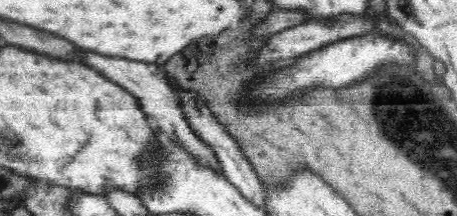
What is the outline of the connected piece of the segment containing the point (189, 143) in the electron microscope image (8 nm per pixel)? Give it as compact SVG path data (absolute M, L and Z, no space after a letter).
M88 51L86 53L86 65L94 67L98 73L106 75L106 79L114 79L114 83L125 88L132 95L137 96L141 110L149 117L152 124L160 129L160 133L166 135L166 143L168 139L180 147L186 148L194 160L200 166L208 166L214 168L216 172L221 173L221 167L218 160L215 159L213 151L206 145L195 133L186 118L178 103L177 93L170 87L168 83L166 71L164 67L159 67L154 63L140 63L140 61L126 61L126 59L114 59L114 57L104 57L98 53Z

